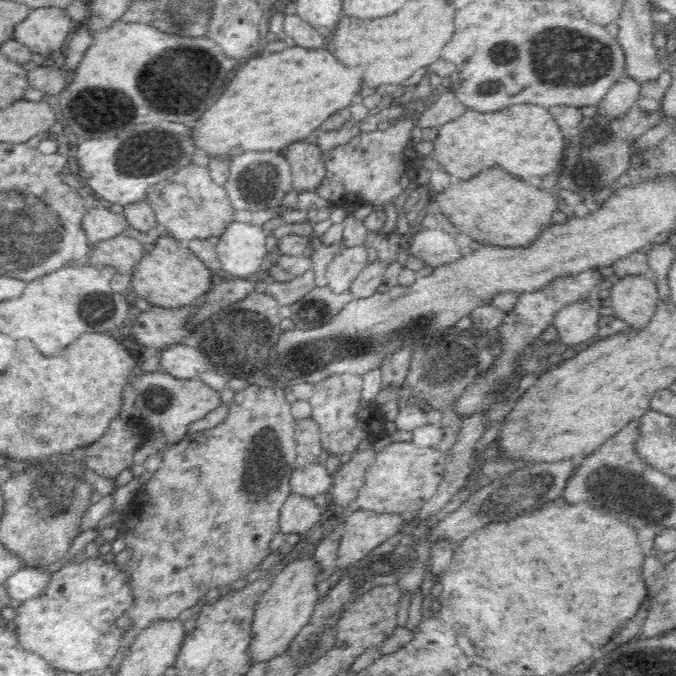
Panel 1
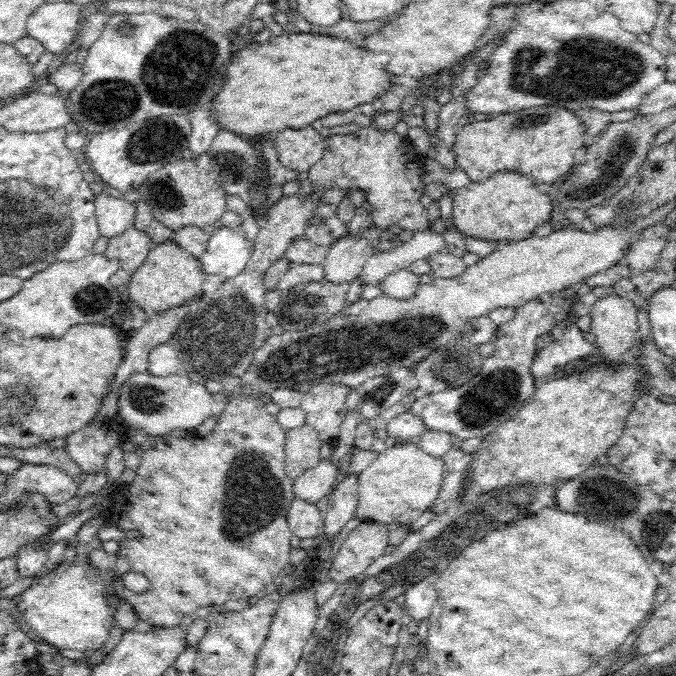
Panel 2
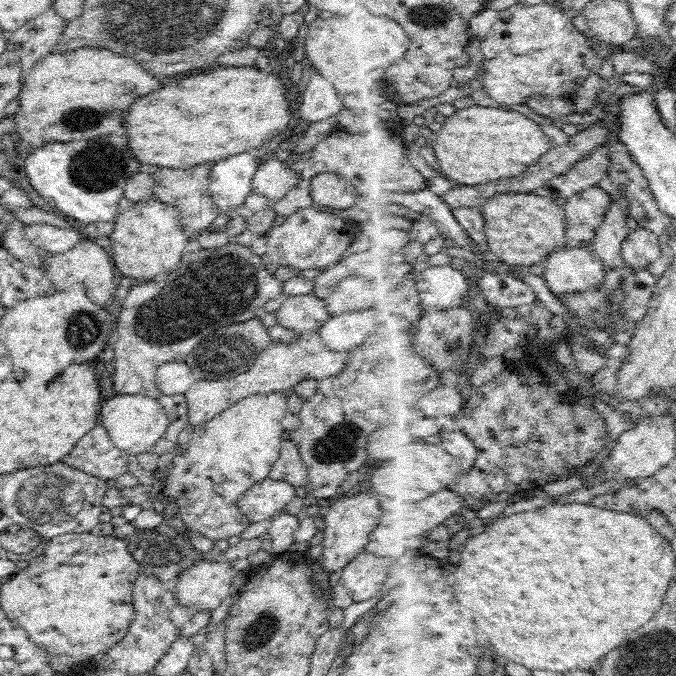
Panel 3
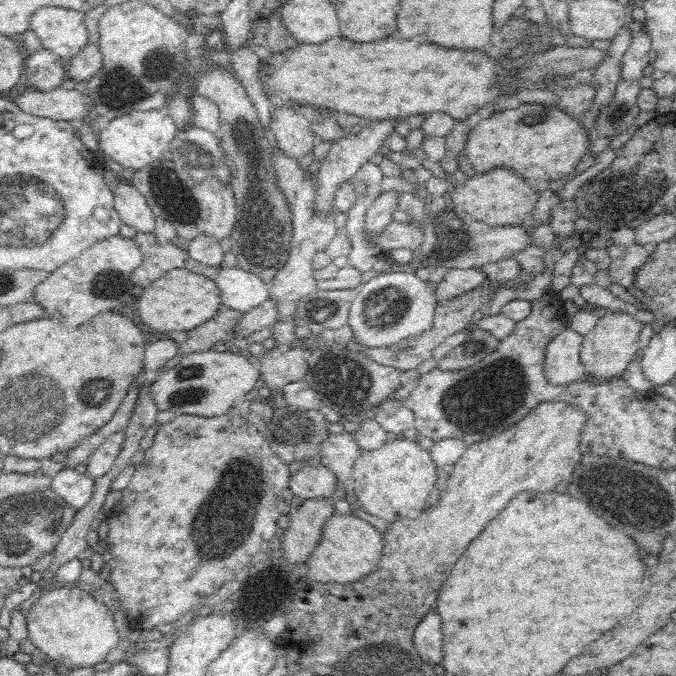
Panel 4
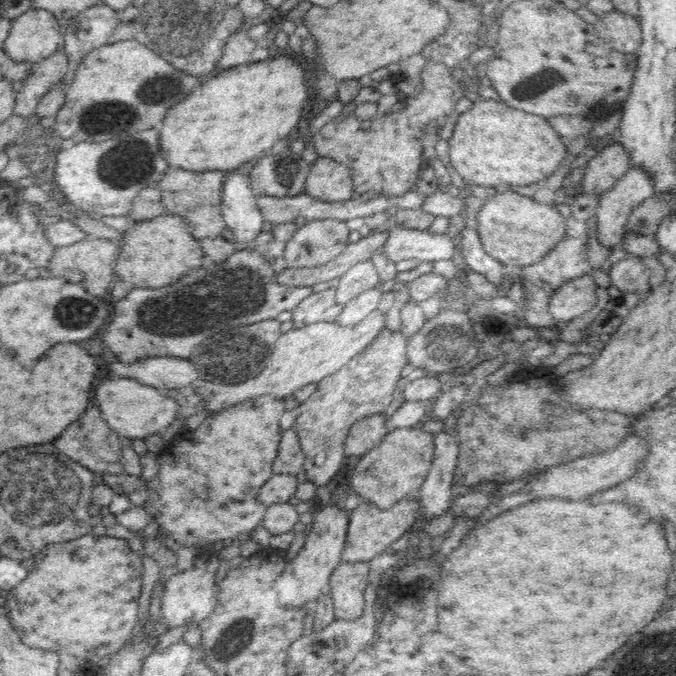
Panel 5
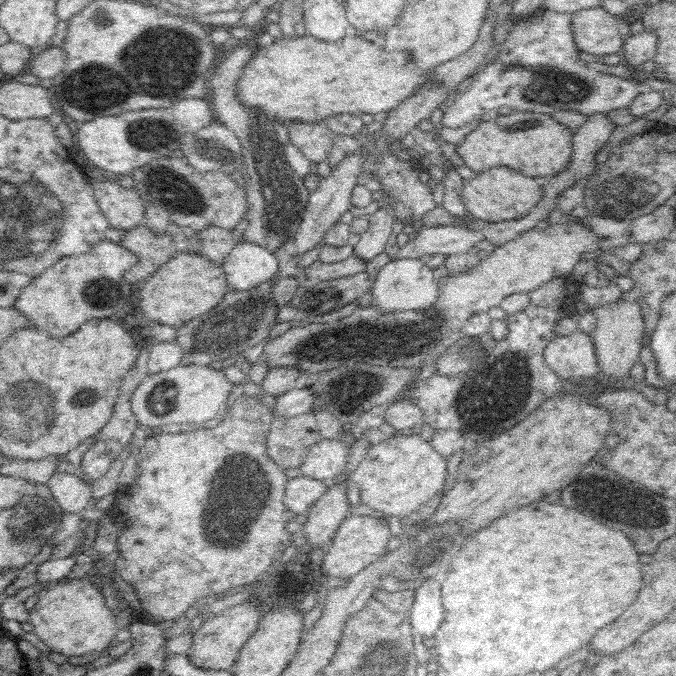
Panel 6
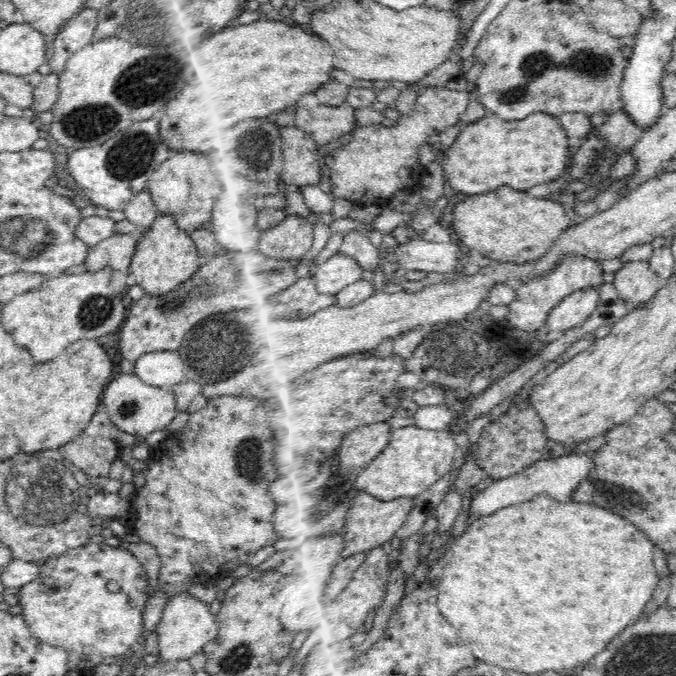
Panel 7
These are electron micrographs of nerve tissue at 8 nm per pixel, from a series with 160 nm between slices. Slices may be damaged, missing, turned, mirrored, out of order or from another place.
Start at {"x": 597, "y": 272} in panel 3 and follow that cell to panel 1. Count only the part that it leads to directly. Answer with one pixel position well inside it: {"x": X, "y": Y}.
{"x": 578, "y": 323}

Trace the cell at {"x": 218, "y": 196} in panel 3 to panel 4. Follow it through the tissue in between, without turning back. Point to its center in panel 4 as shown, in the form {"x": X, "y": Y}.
{"x": 241, "y": 290}

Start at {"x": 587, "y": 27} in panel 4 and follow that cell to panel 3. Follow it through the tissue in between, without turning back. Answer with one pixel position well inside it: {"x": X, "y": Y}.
{"x": 611, "y": 21}

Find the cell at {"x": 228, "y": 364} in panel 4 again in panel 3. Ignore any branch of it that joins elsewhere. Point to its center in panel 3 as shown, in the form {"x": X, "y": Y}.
{"x": 137, "y": 424}

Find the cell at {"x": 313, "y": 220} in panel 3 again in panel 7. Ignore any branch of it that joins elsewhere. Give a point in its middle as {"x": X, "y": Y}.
{"x": 291, "y": 241}

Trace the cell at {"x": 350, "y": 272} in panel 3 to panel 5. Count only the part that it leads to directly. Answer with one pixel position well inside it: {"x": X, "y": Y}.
{"x": 401, "y": 245}

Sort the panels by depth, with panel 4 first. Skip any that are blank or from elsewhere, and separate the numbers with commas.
4, 6, 2, 1, 7, 5, 3

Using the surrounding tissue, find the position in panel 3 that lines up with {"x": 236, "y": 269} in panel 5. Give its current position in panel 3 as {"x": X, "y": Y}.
{"x": 223, "y": 261}

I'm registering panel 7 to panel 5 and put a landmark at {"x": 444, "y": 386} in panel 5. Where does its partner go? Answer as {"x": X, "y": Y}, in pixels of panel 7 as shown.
{"x": 457, "y": 391}

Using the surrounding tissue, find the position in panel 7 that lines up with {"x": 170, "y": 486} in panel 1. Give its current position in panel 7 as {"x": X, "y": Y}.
{"x": 155, "y": 490}

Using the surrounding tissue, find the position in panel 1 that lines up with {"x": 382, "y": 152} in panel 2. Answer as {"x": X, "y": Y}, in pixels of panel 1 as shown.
{"x": 377, "y": 154}

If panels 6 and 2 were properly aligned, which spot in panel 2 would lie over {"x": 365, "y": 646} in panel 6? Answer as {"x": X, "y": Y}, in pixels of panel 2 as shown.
{"x": 357, "y": 653}

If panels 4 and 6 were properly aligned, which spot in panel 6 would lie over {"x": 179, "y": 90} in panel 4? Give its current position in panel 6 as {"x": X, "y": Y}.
{"x": 177, "y": 86}

